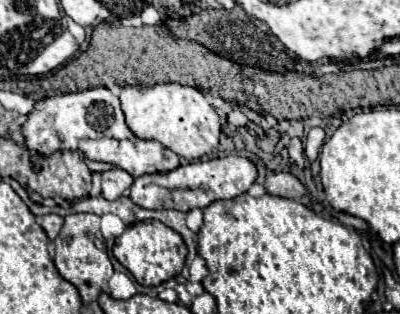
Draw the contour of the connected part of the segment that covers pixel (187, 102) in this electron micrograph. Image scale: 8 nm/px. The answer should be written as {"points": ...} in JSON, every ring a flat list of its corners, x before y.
{"points":[[182,84,124,86,120,94,128,128,144,140,156,140,186,160,198,160,220,140,220,118,198,88]]}

